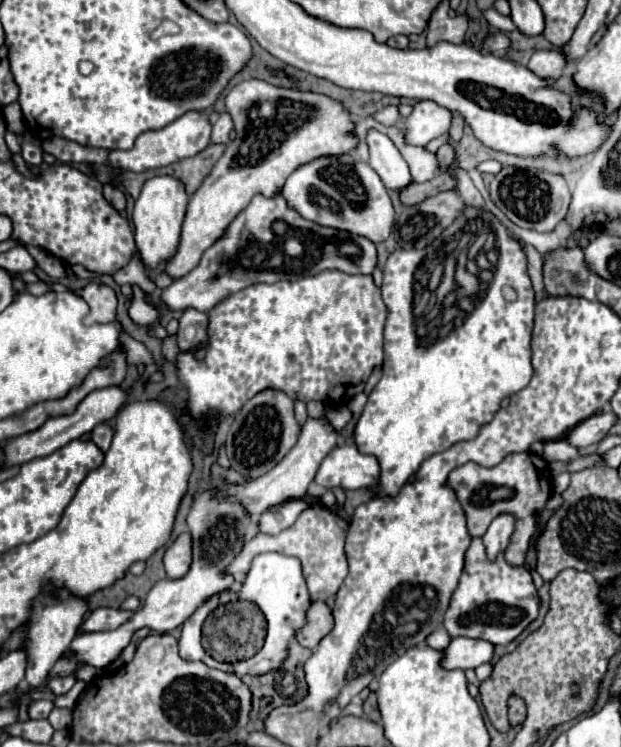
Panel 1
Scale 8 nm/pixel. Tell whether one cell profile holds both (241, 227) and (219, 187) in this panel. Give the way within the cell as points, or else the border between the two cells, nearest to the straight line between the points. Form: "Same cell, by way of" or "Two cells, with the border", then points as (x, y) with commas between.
Two cells, with the border (208, 249), (226, 234), (228, 226), (232, 224), (244, 208), (248, 207), (252, 198), (255, 198), (258, 194), (270, 198)

